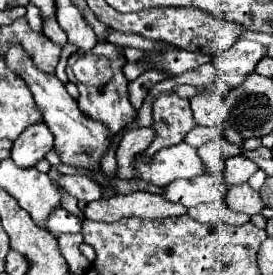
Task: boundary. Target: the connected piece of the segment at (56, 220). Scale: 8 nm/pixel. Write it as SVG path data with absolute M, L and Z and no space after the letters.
M65 208L55 210L49 220L49 232L53 234L65 234L65 232L81 232L81 220L73 214L69 214Z

